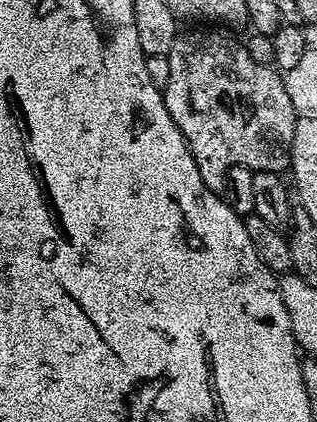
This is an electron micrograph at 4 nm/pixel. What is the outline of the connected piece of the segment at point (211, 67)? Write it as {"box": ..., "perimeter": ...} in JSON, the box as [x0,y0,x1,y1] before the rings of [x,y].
{"box":[164,29,299,193],"perimeter":[[[218,29],[198,30],[202,31],[183,30],[176,37],[168,56],[168,85],[164,88],[164,94],[168,113],[180,129],[196,161],[196,169],[200,169],[204,185],[222,193],[229,170],[240,161],[260,158],[262,151],[278,151],[277,166],[289,168],[294,127],[299,116],[288,97],[285,78],[273,66],[256,65],[256,61],[248,57],[245,42],[237,43],[236,40],[221,35],[223,32]]]}

